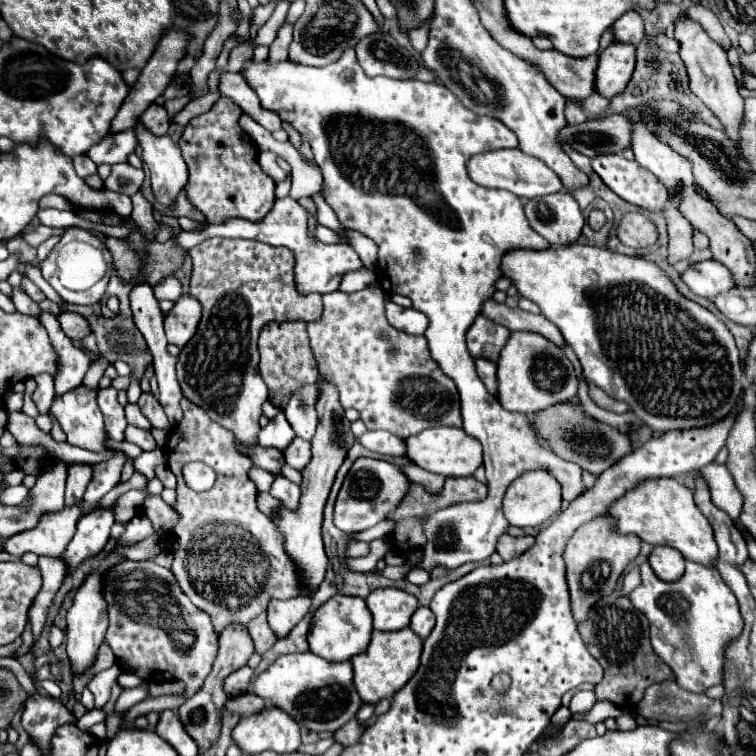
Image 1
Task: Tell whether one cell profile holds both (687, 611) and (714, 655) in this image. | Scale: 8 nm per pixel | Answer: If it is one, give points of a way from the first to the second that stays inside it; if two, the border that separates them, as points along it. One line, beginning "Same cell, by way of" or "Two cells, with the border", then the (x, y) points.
Same cell, by way of (700, 633)

